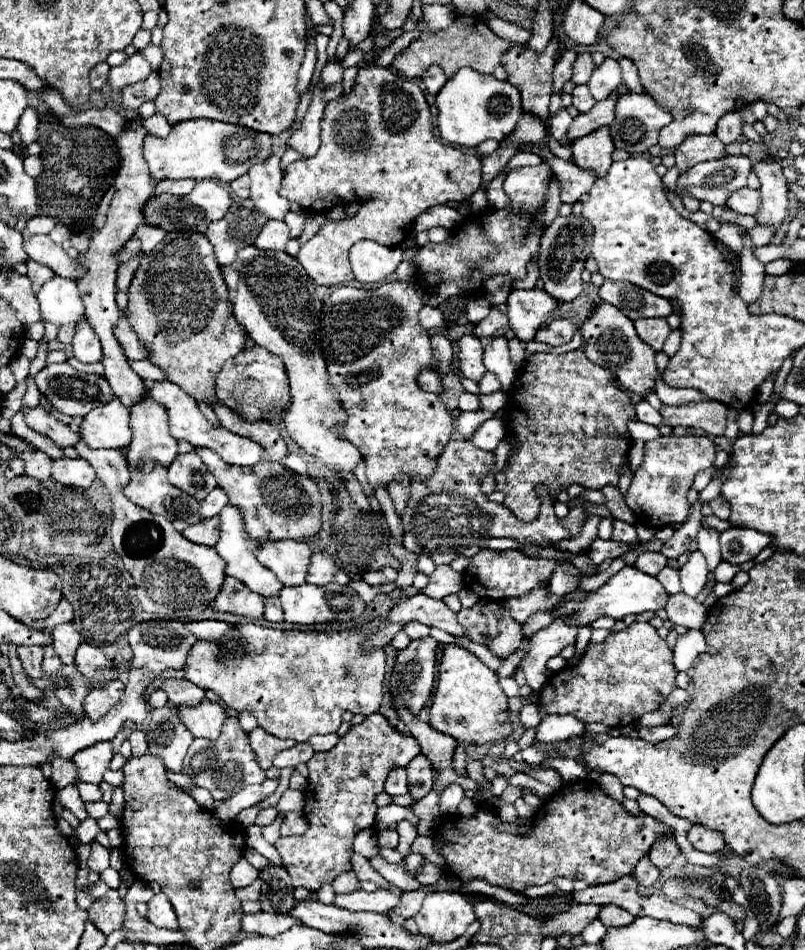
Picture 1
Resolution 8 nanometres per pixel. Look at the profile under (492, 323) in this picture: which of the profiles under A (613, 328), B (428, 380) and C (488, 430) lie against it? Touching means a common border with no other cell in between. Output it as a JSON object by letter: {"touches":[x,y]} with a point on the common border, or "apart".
{"A":"apart","B":"apart","C":"apart"}

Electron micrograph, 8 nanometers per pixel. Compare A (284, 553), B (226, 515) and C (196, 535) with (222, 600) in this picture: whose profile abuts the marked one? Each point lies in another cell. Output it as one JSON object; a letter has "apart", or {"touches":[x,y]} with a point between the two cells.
{"A":"apart","B":{"touches":[246,585]},"C":"apart"}

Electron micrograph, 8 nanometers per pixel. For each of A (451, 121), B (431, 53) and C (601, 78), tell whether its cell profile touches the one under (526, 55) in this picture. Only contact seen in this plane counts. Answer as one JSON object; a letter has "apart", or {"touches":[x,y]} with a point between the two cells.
{"A":{"touches":[519,91]},"B":{"touches":[509,50]},"C":"apart"}

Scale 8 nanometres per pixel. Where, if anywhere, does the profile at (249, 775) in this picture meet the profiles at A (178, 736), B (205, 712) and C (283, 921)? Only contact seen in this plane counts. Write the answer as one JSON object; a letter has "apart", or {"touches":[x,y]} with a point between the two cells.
{"A":{"touches":[186,754]},"B":{"touches":[214,739]},"C":"apart"}

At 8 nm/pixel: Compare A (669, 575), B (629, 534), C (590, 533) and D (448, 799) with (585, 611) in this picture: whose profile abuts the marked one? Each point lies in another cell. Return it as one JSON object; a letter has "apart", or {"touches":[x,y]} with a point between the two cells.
{"A":{"touches":[662,585]},"B":"apart","C":"apart","D":"apart"}

